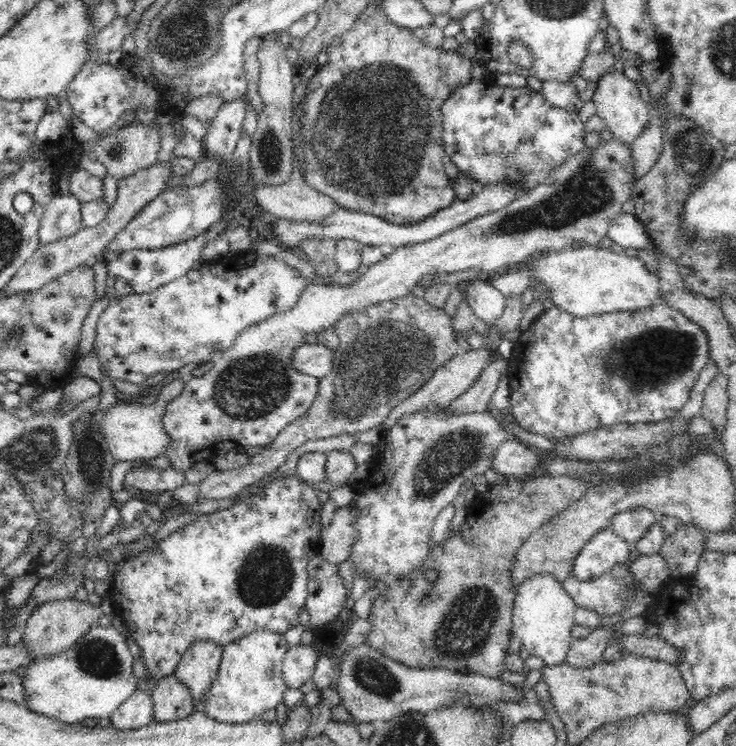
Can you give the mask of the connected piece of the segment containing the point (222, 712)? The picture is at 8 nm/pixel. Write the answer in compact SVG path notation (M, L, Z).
M256 630L230 644L223 645L218 676L202 698L200 709L212 719L227 723L245 723L265 710L275 709L288 688L283 674L283 656L290 647L283 633Z

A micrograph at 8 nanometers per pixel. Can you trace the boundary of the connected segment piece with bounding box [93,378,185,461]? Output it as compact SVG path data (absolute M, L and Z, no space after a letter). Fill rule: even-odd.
M178 378L163 386L151 405L119 402L105 413L97 410L93 414L93 421L100 425L106 447L113 454L116 461L134 461L165 456L165 452L172 444L168 433L164 431L163 416L165 408L170 400L181 394L184 387L184 381Z

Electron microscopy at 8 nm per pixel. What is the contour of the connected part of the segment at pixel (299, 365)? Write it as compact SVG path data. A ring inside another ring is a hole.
M304 343L294 350L292 369L322 379L332 372L334 368L334 350L327 348L322 343L316 345Z

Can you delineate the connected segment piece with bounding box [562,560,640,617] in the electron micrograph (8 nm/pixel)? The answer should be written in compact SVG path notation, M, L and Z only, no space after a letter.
M631 561L616 564L605 576L594 581L580 581L568 576L562 581L562 588L575 600L578 607L596 611L600 617L610 616L622 612L635 600L635 592L640 587L638 579L634 579L634 572L630 572Z

